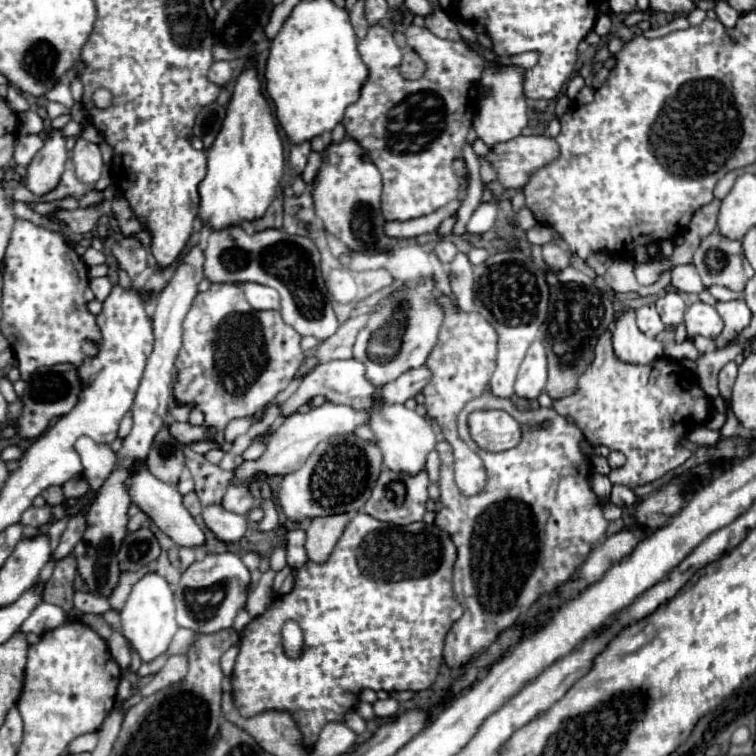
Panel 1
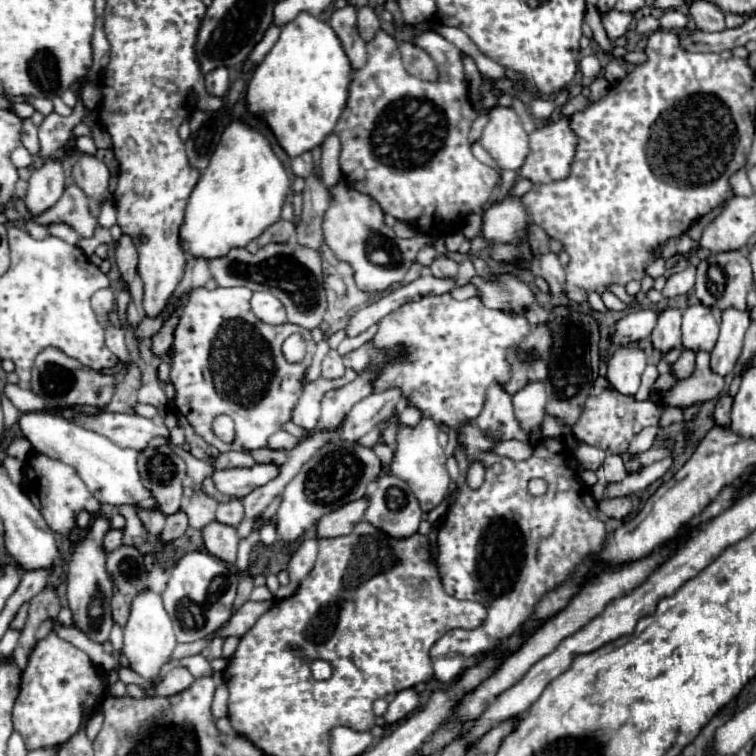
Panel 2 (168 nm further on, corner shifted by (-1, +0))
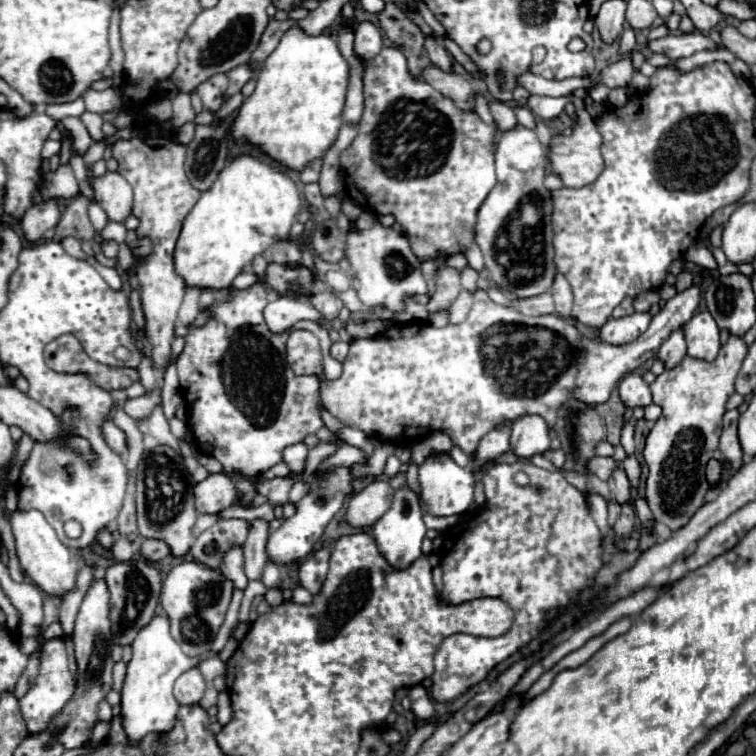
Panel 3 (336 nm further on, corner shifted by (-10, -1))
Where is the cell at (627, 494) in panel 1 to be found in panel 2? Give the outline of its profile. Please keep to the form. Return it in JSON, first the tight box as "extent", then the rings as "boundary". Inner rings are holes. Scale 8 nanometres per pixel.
{"extent":[598,498,632,520],"boundary":[[[612,498],[612,500],[600,500],[598,502],[598,508],[608,516],[608,518],[614,518],[614,520],[624,520],[630,510],[632,510],[632,502],[630,498]]]}

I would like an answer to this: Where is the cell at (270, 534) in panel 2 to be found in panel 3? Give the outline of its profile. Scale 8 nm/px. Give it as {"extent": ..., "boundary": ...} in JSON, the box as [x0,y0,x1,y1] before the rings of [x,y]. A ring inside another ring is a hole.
{"extent":[261,561,279,589],"boundary":[[[267,561],[267,565],[265,565],[265,569],[263,569],[263,577],[261,577],[261,581],[265,583],[265,587],[267,589],[271,589],[271,587],[277,587],[279,585],[279,567],[277,567],[277,563],[275,561]]]}

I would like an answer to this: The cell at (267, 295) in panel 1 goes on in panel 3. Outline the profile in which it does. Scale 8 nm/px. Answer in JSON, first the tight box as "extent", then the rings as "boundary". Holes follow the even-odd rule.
{"extent":[265,297,339,341],"boundary":[[[279,297],[275,301],[271,301],[265,307],[265,323],[271,331],[279,333],[279,331],[287,331],[289,327],[293,327],[297,321],[301,319],[311,319],[311,321],[321,321],[325,325],[325,329],[331,333],[331,339],[337,341],[339,333],[331,327],[329,321],[325,321],[317,309],[307,301],[299,301],[299,299],[287,299],[287,297]]]}

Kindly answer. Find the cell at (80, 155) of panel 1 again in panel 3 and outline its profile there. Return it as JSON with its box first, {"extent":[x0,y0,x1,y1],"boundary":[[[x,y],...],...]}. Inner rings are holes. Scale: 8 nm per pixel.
{"extent":[91,171,133,221],"boundary":[[[107,171],[101,177],[93,177],[91,187],[95,191],[95,201],[105,209],[111,221],[123,221],[131,215],[133,189],[119,173]]]}

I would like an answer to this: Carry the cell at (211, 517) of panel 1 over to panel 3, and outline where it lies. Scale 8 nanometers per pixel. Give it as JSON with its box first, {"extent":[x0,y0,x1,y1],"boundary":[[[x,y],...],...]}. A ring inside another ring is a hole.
{"extent":[219,545,249,589],"boundary":[[[239,545],[231,547],[225,553],[219,569],[223,571],[223,575],[227,575],[227,579],[231,579],[235,583],[237,589],[245,589],[247,587],[249,579],[245,577],[245,571],[243,571],[243,547],[239,547]]]}

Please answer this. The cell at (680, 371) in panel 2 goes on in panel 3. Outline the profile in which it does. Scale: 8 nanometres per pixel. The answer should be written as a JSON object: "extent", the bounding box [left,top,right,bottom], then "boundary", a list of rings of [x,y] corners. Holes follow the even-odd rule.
{"extent":[643,335,747,531],"boundary":[[[731,335],[717,359],[703,363],[703,359],[687,355],[679,365],[665,369],[651,385],[653,403],[663,407],[663,415],[651,429],[643,453],[649,469],[645,497],[653,511],[653,519],[665,523],[673,531],[687,525],[711,489],[705,479],[705,465],[711,457],[723,459],[723,453],[719,451],[721,419],[725,403],[735,391],[733,383],[745,355],[747,343],[743,337]]]}

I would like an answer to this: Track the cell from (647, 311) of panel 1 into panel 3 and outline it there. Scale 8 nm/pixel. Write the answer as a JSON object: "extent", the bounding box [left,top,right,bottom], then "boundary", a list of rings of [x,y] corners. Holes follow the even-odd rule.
{"extent":[601,313,651,345],"boundary":[[[633,313],[629,317],[621,319],[609,319],[601,327],[601,339],[611,345],[623,345],[635,341],[639,335],[643,335],[651,323],[649,313]]]}

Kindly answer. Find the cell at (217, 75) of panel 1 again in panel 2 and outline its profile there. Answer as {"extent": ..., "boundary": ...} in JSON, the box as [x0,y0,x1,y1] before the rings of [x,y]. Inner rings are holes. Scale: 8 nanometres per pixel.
{"extent":[204,68,230,96],"boundary":[[[218,68],[218,70],[212,70],[204,76],[206,80],[206,92],[208,94],[214,94],[214,96],[224,96],[228,92],[228,86],[230,86],[230,80],[228,80],[228,70],[226,68]]]}

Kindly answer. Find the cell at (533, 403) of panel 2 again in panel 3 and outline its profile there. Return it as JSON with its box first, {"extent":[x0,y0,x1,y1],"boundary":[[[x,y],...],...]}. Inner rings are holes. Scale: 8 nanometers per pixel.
{"extent":[511,415,549,457],"boundary":[[[521,415],[513,423],[511,451],[519,457],[533,457],[549,449],[549,425],[541,415]]]}

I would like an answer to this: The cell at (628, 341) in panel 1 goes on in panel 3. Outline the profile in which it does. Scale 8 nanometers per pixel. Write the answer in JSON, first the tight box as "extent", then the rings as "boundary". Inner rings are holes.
{"extent":[619,373,651,407],"boundary":[[[631,373],[631,377],[623,377],[619,383],[619,397],[625,407],[647,407],[651,405],[651,389],[645,383],[643,375]]]}

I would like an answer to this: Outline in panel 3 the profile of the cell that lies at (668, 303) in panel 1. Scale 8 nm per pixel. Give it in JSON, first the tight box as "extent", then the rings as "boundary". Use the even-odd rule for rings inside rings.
{"extent":[657,329,687,367],"boundary":[[[675,329],[659,347],[657,357],[665,363],[665,367],[675,367],[675,363],[679,363],[679,359],[683,359],[687,355],[687,343],[685,343],[685,335],[683,329]]]}

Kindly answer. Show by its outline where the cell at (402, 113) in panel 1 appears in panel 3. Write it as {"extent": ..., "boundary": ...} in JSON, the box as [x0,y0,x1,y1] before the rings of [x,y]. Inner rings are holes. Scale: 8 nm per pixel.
{"extent":[341,45,497,261],"boundary":[[[395,45],[383,47],[379,51],[379,55],[375,59],[371,59],[371,63],[367,65],[363,83],[365,83],[365,111],[363,111],[363,119],[359,123],[359,135],[355,137],[351,147],[347,147],[347,151],[343,151],[343,155],[341,155],[341,171],[343,171],[343,177],[345,177],[345,187],[347,187],[349,197],[365,211],[371,211],[371,213],[377,213],[377,215],[387,215],[387,213],[395,215],[395,219],[397,219],[397,223],[401,223],[401,227],[405,231],[405,237],[409,239],[415,255],[419,255],[421,261],[427,259],[427,257],[437,257],[437,255],[465,253],[467,247],[473,243],[473,237],[475,237],[477,211],[483,205],[483,201],[487,199],[487,195],[491,193],[491,189],[497,185],[495,157],[493,157],[493,151],[495,151],[495,131],[489,125],[485,125],[475,111],[459,109],[453,99],[443,97],[437,89],[433,89],[425,81],[413,77],[411,71],[409,71],[409,65],[407,65],[407,57]]]}

